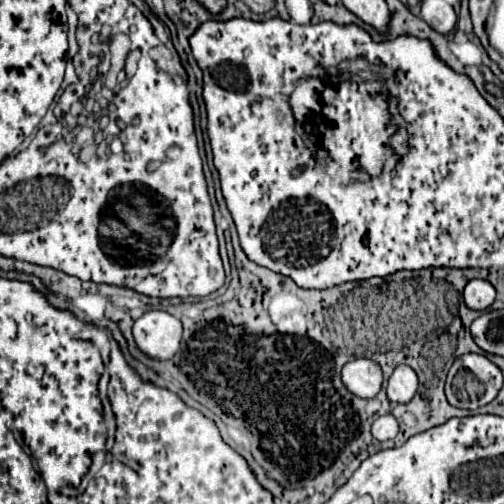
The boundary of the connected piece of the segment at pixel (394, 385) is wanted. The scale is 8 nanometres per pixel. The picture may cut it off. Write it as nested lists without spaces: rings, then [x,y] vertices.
[[[399,364],[387,382],[387,396],[391,402],[409,402],[417,392],[417,384],[415,370],[407,368],[407,364]]]

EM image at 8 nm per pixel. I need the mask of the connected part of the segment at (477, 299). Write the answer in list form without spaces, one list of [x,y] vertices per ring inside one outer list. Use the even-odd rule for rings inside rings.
[[[471,280],[465,286],[463,300],[473,310],[487,310],[495,300],[495,288],[487,280]]]

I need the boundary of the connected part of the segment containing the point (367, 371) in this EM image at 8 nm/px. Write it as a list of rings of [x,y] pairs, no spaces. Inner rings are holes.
[[[355,358],[343,366],[343,384],[349,392],[361,398],[373,398],[383,384],[383,372],[379,364],[367,358]]]

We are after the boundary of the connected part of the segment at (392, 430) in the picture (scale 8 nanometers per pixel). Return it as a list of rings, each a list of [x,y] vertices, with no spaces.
[[[387,414],[387,416],[379,416],[375,422],[373,422],[373,428],[371,428],[371,434],[377,438],[377,440],[393,440],[397,434],[399,434],[399,422],[395,420],[395,416]]]

